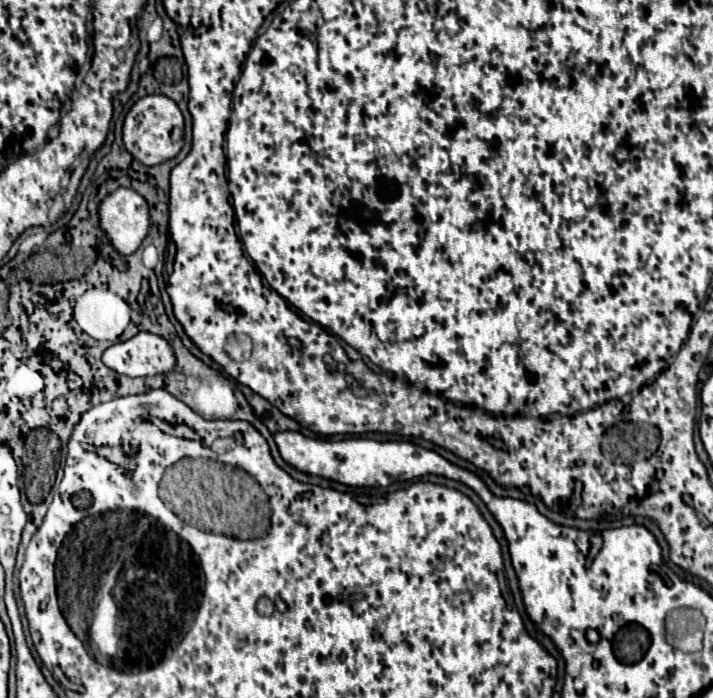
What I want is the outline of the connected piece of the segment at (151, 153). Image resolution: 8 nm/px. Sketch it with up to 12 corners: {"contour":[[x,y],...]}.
{"contour":[[166,95],[138,99],[124,145],[152,167],[182,149],[184,117]]}

